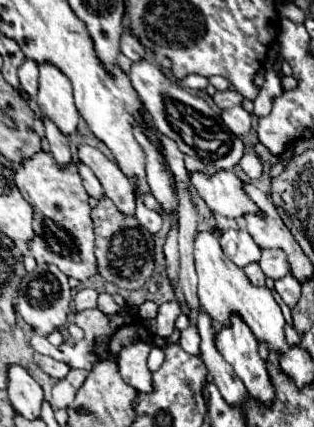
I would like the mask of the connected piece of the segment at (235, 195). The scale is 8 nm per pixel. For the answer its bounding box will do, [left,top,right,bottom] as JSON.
[190,171,258,219]

